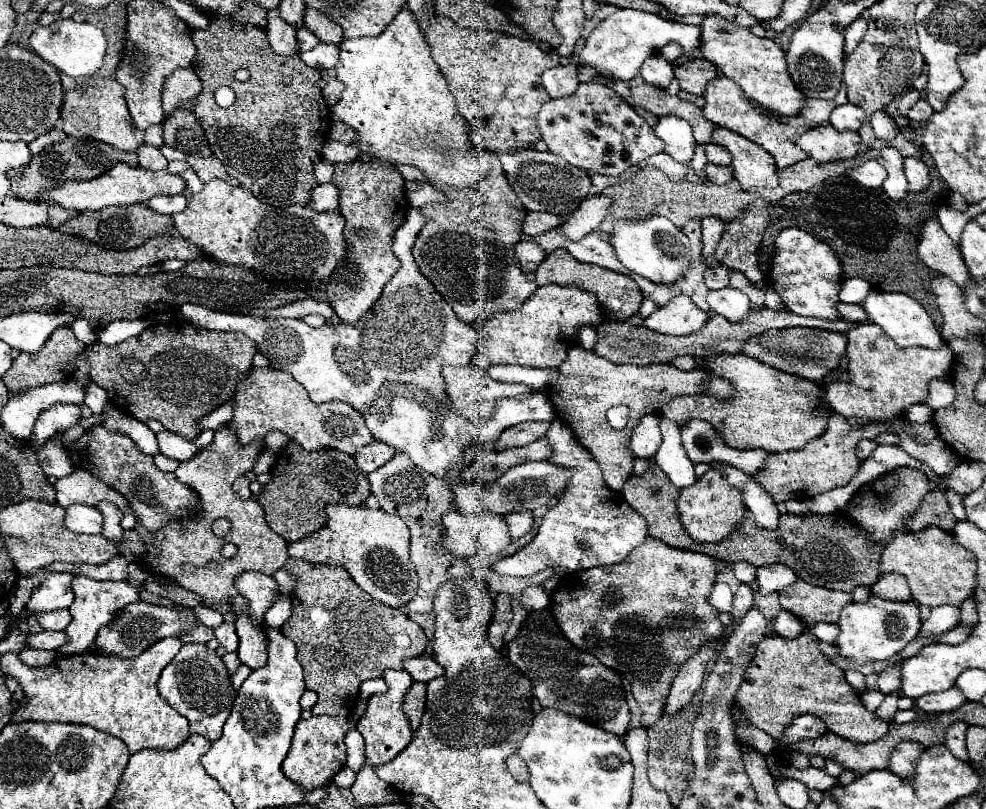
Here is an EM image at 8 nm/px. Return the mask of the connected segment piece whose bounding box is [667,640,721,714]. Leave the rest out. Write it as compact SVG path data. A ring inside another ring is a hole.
M709 640L699 652L695 652L679 668L679 674L675 676L669 698L667 698L667 710L671 714L675 714L679 708L687 706L687 702L693 698L693 694L701 688L703 676L705 676L705 666L709 664L709 660L713 660L719 644L721 644L721 640L713 640L713 642Z

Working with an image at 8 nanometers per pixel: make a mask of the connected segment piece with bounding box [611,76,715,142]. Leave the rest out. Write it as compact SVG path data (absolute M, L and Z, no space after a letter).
M635 76L635 78L627 80L627 82L621 82L621 80L611 82L611 86L633 108L649 110L659 118L663 118L667 114L679 116L679 118L687 120L693 126L693 134L695 134L697 142L711 142L711 134L715 130L715 124L709 122L701 114L701 108L697 108L695 104L685 102L679 96L669 96L665 90L647 84L641 76Z

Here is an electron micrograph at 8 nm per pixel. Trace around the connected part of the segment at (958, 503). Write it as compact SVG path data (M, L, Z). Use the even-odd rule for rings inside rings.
M947 488L945 490L945 496L947 496L947 502L951 506L951 512L955 514L957 520L963 520L965 518L965 510L963 510L963 496L959 496L955 490Z

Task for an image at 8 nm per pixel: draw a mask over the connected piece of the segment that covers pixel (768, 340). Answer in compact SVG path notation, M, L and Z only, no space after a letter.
M783 328L783 330L767 330L759 336L749 338L743 344L741 352L781 372L795 374L799 378L807 378L813 382L821 382L841 366L841 360L845 356L845 344L847 338L845 334L839 332L817 330L817 328Z

